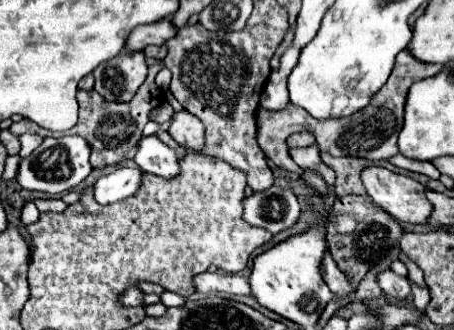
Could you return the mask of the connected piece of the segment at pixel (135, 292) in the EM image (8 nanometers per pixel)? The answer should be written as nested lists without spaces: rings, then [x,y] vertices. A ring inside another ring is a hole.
[[[137,287],[125,289],[125,291],[121,293],[121,297],[119,297],[119,303],[121,303],[123,307],[135,307],[135,305],[141,305],[141,301],[143,301],[143,293],[141,293]]]

